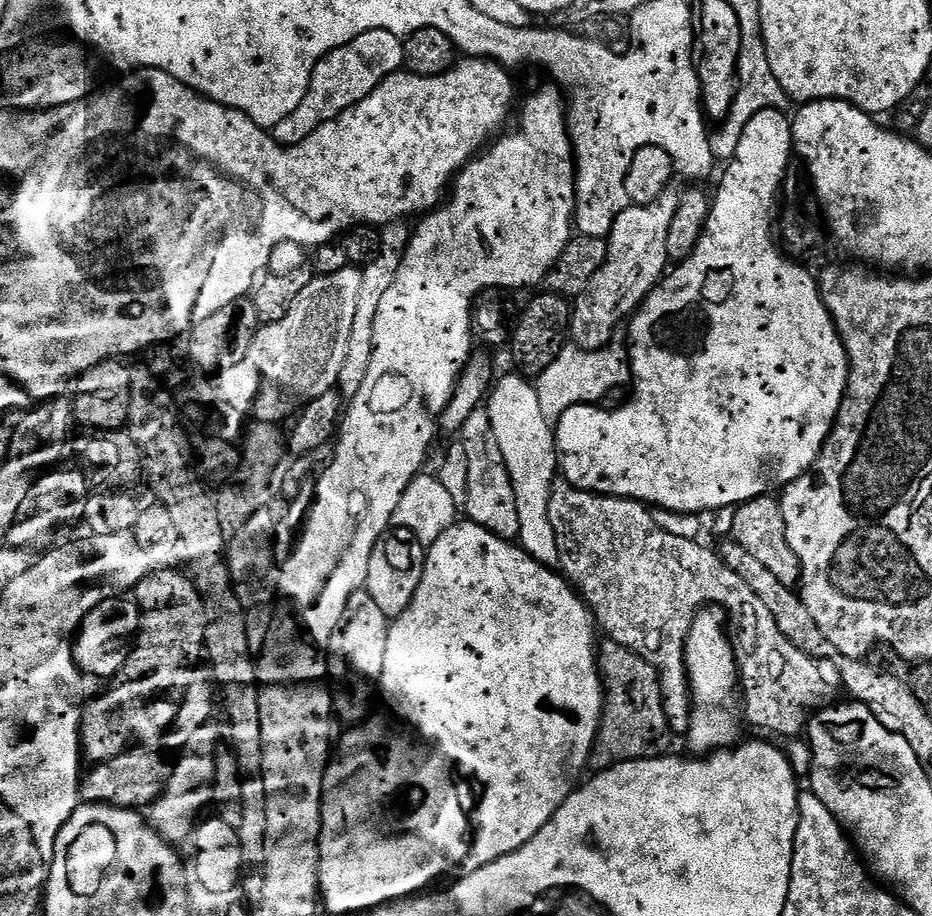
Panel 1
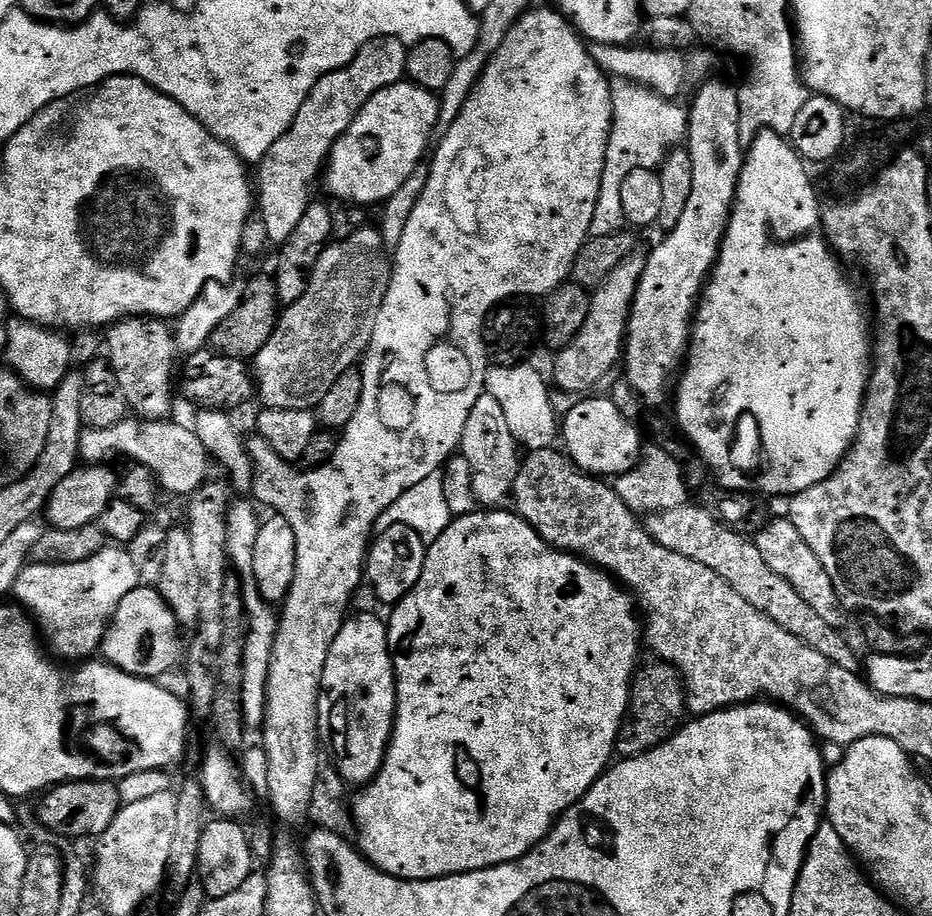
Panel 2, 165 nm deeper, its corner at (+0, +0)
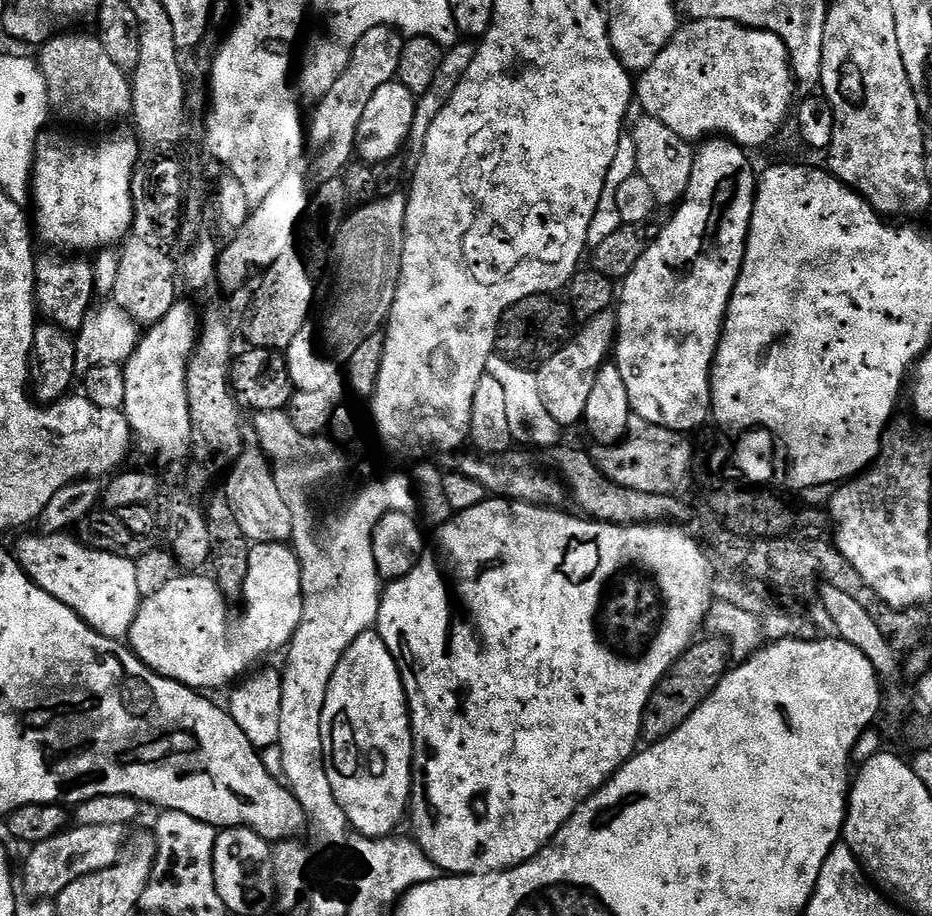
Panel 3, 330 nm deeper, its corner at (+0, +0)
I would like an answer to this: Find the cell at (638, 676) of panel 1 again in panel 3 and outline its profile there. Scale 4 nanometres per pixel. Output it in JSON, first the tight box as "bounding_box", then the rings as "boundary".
{"bounding_box":[640,638,730,745],"boundary":[[[719,638],[707,639],[697,639],[691,648],[687,648],[652,691],[640,727],[645,745],[656,744],[674,734],[674,730],[678,730],[678,726],[682,726],[682,722],[686,722],[686,718],[690,718],[690,714],[694,714],[694,710],[706,702],[708,695],[723,682],[724,675],[730,671],[728,644]]]}

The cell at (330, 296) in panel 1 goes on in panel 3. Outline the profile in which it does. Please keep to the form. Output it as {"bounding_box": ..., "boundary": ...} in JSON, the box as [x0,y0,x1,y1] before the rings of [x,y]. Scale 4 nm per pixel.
{"bounding_box":[286,194,407,392],"boundary":[[[384,194],[372,204],[367,204],[365,208],[356,208],[345,219],[338,241],[338,255],[335,257],[336,268],[340,271],[340,292],[329,298],[324,313],[320,317],[317,315],[311,326],[300,331],[298,338],[294,338],[294,342],[290,342],[286,350],[288,373],[296,392],[322,390],[322,386],[327,386],[329,382],[337,379],[341,375],[342,366],[347,365],[354,350],[358,350],[358,346],[362,346],[366,338],[377,335],[387,325],[388,315],[394,306],[396,291],[400,285],[407,205],[407,195]]]}

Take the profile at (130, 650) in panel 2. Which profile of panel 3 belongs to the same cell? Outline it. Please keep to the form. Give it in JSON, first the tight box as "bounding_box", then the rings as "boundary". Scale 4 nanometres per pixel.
{"bounding_box":[126,543,304,690],"boundary":[[[287,543],[281,544],[252,544],[252,553],[250,554],[250,570],[246,570],[246,586],[242,597],[242,605],[244,604],[244,613],[241,614],[240,620],[236,620],[232,624],[232,620],[228,617],[228,607],[230,601],[228,597],[222,594],[222,590],[216,585],[215,580],[208,574],[177,574],[167,586],[162,590],[158,590],[158,594],[150,594],[143,597],[140,602],[140,609],[134,618],[132,628],[127,634],[126,640],[130,645],[136,657],[143,662],[153,672],[157,672],[160,676],[166,677],[167,680],[173,680],[179,684],[184,684],[188,688],[197,690],[208,690],[204,688],[224,688],[235,685],[237,682],[245,679],[253,670],[259,669],[267,656],[272,656],[275,652],[283,653],[288,645],[292,643],[292,635],[298,630],[298,626],[302,622],[302,606],[304,605],[304,595],[302,594],[302,578],[300,577],[300,563],[296,557],[295,547],[289,546]]]}

